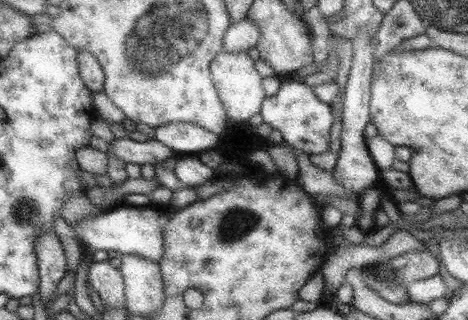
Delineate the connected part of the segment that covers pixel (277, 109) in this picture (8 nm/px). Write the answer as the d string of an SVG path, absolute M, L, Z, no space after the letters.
M302 80L281 83L278 93L267 97L262 103L260 115L262 115L264 123L281 131L286 143L293 145L295 149L302 150L308 155L329 150L327 147L329 146L330 130L337 121L337 117L333 113L333 107L322 103L312 91L312 87L305 85Z

